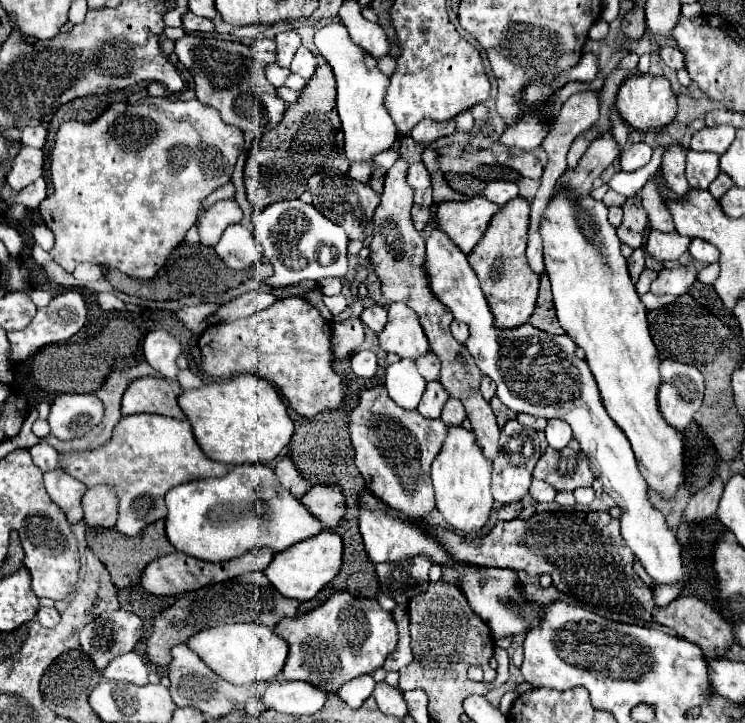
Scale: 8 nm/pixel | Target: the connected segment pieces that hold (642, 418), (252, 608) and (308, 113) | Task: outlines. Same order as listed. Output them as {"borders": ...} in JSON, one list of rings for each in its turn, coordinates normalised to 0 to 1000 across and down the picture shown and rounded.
{"borders":[[[[752,256],[746,259],[741,275],[736,278],[730,295],[728,295],[728,303],[725,303],[725,328],[728,328],[728,336],[730,336],[730,367],[733,367],[733,378],[738,383],[738,391],[741,391],[741,408],[744,408],[744,425],[746,425],[746,436],[749,436],[749,444],[754,450],[754,455],[760,458],[760,463],[787,485],[787,502],[792,505],[797,521],[800,521],[800,530],[803,530],[803,538],[805,538],[805,546],[808,546],[808,555],[813,557],[813,566],[819,571],[819,577],[827,582],[827,588],[840,599],[843,610],[848,613],[848,621],[851,621],[851,629],[854,629],[854,638],[856,638],[856,649],[864,660],[864,665],[870,668],[870,674],[886,679],[891,685],[891,690],[902,690],[907,676],[913,671],[918,671],[918,604],[907,596],[907,593],[899,593],[899,588],[894,588],[889,582],[889,574],[883,571],[883,552],[881,552],[881,544],[883,544],[883,533],[886,533],[886,516],[883,516],[883,505],[886,505],[886,488],[870,461],[870,444],[867,444],[867,425],[859,419],[859,411],[854,405],[854,397],[851,391],[846,389],[846,380],[843,380],[843,369],[840,369],[840,358],[835,355],[832,350],[832,331],[827,325],[827,317],[816,308],[816,289],[808,278],[800,278],[795,270],[779,270],[768,261],[762,261],[760,256]]],[[[341,790],[303,806],[293,806],[285,812],[274,812],[258,820],[247,820],[236,828],[236,834],[217,845],[207,856],[207,873],[199,881],[199,911],[209,920],[223,923],[231,914],[228,898],[239,889],[250,889],[258,878],[271,870],[282,870],[298,862],[322,862],[322,859],[341,859],[357,867],[368,867],[379,853],[397,853],[403,831],[379,826],[357,801],[354,790]]],[[[430,82],[421,107],[413,109],[400,137],[384,148],[384,156],[370,178],[357,184],[336,209],[328,256],[333,278],[341,289],[352,289],[379,275],[400,275],[411,264],[413,245],[432,234],[467,237],[470,225],[459,212],[459,178],[451,156],[451,109],[446,93]]]]}

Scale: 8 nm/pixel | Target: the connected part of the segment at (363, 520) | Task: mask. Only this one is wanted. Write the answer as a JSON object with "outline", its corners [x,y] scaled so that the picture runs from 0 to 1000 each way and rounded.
{"outline":[[[486,704],[481,715],[481,729],[494,770],[502,779],[540,776],[540,773],[545,776],[558,768],[574,768],[574,770],[580,770],[583,779],[607,779],[607,770],[593,759],[593,754],[577,737],[572,737],[561,726],[550,726],[537,718],[526,718],[521,710]]]}

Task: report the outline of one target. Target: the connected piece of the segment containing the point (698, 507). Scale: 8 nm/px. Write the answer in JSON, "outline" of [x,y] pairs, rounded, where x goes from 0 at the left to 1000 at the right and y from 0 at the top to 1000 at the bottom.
{"outline":[[[958,660],[950,674],[937,679],[926,690],[926,696],[918,707],[918,718],[910,729],[910,748],[915,757],[923,757],[923,732],[926,732],[923,726],[926,723],[942,721],[950,715],[961,715],[961,704],[964,704],[964,693],[969,687],[969,679],[972,679],[972,665],[966,660]]]}

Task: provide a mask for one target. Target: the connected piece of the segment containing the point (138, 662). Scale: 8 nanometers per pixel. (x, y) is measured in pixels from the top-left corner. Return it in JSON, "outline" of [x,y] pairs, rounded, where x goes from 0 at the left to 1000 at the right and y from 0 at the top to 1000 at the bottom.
{"outline":[[[183,900],[164,903],[153,909],[145,923],[137,928],[140,939],[153,939],[153,942],[172,942],[180,947],[193,947],[199,945],[199,923],[193,920],[191,909]]]}

